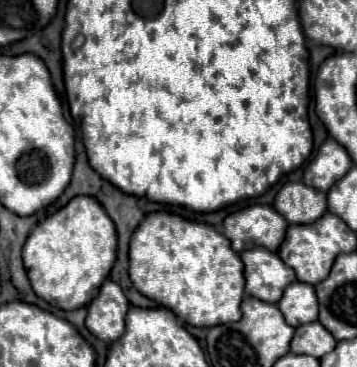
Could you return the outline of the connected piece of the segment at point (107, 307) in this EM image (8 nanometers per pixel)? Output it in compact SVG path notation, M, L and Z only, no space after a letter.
M106 280L98 292L98 296L88 304L86 328L104 342L114 342L124 334L124 318L130 308L128 298L122 288Z

